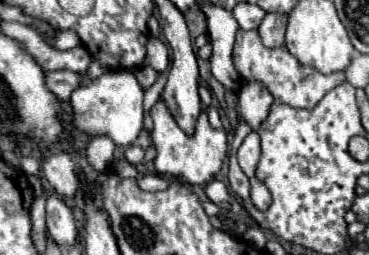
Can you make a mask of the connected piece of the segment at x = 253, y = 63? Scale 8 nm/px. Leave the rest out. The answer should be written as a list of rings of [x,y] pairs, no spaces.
[[[238,29],[236,45],[234,45],[234,65],[242,79],[264,83],[272,93],[274,103],[286,103],[290,107],[314,107],[330,89],[344,83],[344,73],[324,75],[312,67],[300,65],[300,61],[294,55],[290,55],[286,47],[280,49],[264,47],[258,31]]]

